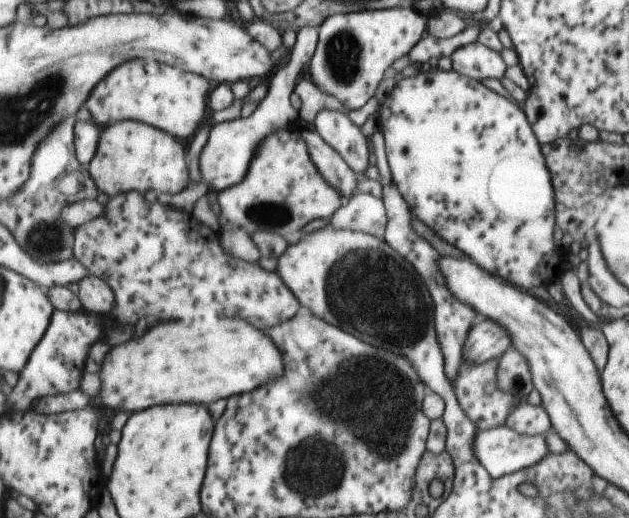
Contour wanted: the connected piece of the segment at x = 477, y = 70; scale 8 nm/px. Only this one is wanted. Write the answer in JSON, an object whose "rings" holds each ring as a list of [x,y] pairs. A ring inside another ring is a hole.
{"rings":[[[479,41],[457,49],[451,59],[452,69],[478,81],[488,77],[499,80],[506,75],[502,55]]]}

